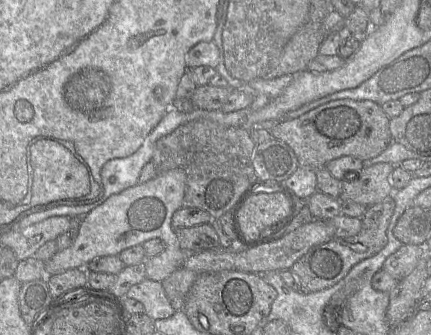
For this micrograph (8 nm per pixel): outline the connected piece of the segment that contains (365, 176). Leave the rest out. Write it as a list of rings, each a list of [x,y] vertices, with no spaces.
[[[391,163],[363,167],[354,180],[341,181],[341,194],[338,199],[350,200],[369,207],[392,197],[394,190],[390,175],[394,167]]]

